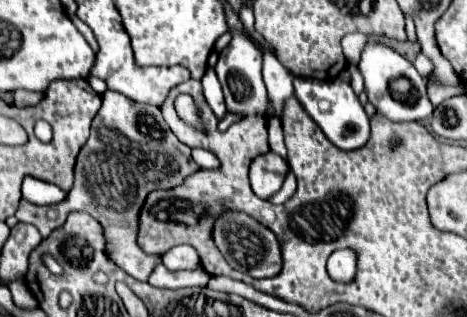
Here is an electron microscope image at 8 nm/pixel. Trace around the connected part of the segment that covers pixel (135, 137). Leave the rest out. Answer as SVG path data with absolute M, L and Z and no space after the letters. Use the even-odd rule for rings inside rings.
M106 90L102 94L102 108L92 120L92 130L88 142L82 146L76 160L74 186L66 198L58 204L36 206L32 202L20 200L16 218L20 222L34 224L42 238L46 238L54 228L62 226L70 212L82 210L98 218L104 226L104 236L108 242L108 252L116 264L120 264L136 280L148 280L156 264L162 262L159 255L142 252L136 244L136 220L138 212L148 196L156 188L172 188L172 178L184 178L196 172L198 166L190 158L190 148L178 142L174 132L170 132L164 122L160 108L150 104L138 104L120 92Z

